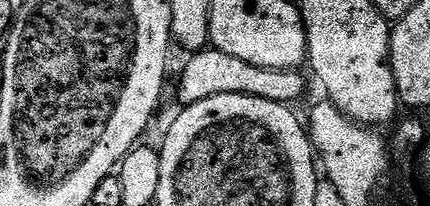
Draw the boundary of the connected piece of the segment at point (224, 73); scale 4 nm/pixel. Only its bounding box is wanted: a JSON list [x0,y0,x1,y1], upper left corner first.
[178,47,306,106]

